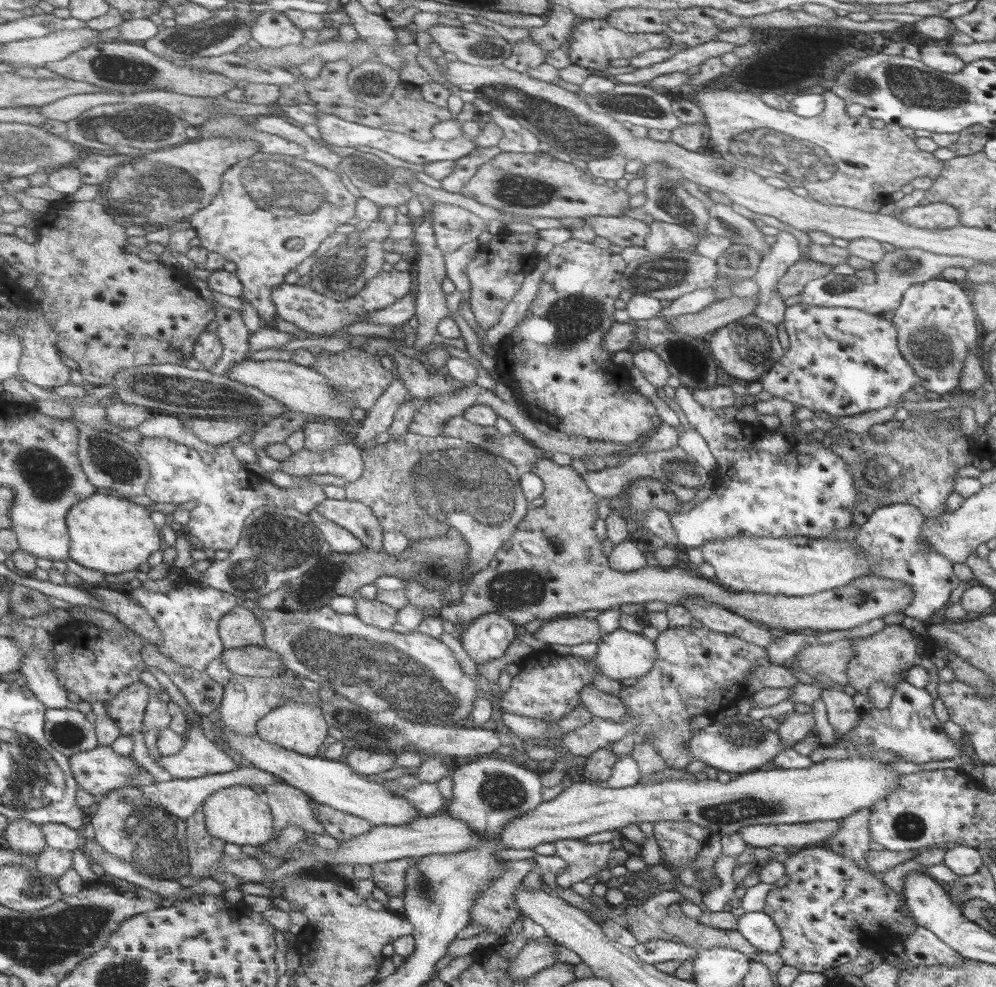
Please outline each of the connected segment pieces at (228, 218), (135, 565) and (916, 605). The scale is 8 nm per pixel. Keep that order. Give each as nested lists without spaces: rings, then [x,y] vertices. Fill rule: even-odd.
[[[260,151],[256,156],[244,159],[242,162],[235,164],[233,168],[227,172],[224,176],[224,187],[222,187],[222,193],[220,193],[218,198],[213,201],[211,206],[196,206],[188,209],[186,224],[199,232],[199,238],[202,240],[202,246],[204,248],[208,251],[222,254],[226,260],[232,261],[238,266],[237,272],[241,276],[242,282],[245,284],[246,288],[244,297],[246,297],[247,301],[250,301],[260,311],[260,314],[263,316],[262,320],[265,321],[266,326],[274,327],[279,319],[278,307],[273,299],[274,289],[278,288],[279,284],[284,283],[284,274],[288,274],[289,272],[296,270],[296,266],[298,266],[298,264],[304,262],[310,254],[315,254],[316,248],[318,248],[318,246],[320,246],[320,244],[322,244],[330,234],[334,234],[338,226],[348,224],[348,220],[352,220],[352,218],[354,218],[354,206],[356,206],[356,198],[346,190],[346,186],[340,182],[340,178],[338,178],[334,172],[330,172],[330,170],[326,170],[326,168],[322,168],[322,166],[314,164],[314,161],[309,161],[304,154],[302,154],[302,156],[272,156],[272,154],[264,154],[264,152]],[[290,238],[298,238],[302,246],[300,246],[300,248],[296,246],[296,248],[288,250],[288,248],[286,248],[286,242],[288,242]]]
[[[96,493],[70,512],[71,558],[106,575],[139,571],[154,552],[166,548],[161,528],[152,520],[151,513],[143,505],[128,501],[128,498]]]
[[[910,504],[881,506],[874,510],[864,525],[860,526],[854,539],[866,552],[874,576],[884,580],[896,580],[912,588],[914,601],[905,608],[904,614],[923,623],[929,621],[934,612],[944,608],[944,604],[949,603],[954,588],[961,584],[946,557],[930,551],[930,547],[922,543],[922,526],[925,522],[926,518],[916,506]]]

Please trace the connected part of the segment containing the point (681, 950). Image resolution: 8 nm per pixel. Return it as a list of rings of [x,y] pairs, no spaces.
[[[650,940],[633,947],[637,955],[646,963],[656,965],[661,962],[690,960],[695,958],[697,950],[686,943],[664,940]]]

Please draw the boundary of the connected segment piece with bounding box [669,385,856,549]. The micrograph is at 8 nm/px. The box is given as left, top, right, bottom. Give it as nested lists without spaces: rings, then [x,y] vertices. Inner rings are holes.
[[[678,385],[675,397],[690,426],[699,432],[707,442],[708,449],[716,459],[716,472],[711,480],[717,489],[710,494],[703,503],[696,504],[689,512],[677,513],[669,516],[672,528],[676,532],[678,545],[686,549],[698,548],[706,543],[714,543],[726,537],[794,537],[804,536],[810,539],[830,537],[836,530],[851,526],[852,508],[856,504],[856,488],[850,465],[822,442],[812,439],[809,433],[800,431],[794,417],[791,426],[780,425],[777,428],[768,428],[760,421],[724,422],[717,415],[715,409],[704,408],[693,397],[693,391],[684,385]]]

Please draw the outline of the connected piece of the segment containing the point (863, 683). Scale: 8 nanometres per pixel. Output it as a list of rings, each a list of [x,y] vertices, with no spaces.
[[[902,623],[886,625],[882,630],[868,637],[854,637],[852,645],[856,649],[856,654],[848,662],[847,677],[848,684],[857,692],[867,695],[869,686],[874,681],[885,682],[896,688],[906,671],[915,666],[921,666],[926,669],[930,678],[925,689],[933,695],[933,700],[939,697],[936,690],[939,685],[938,670],[934,668],[934,662],[932,662],[932,654],[934,654],[932,644],[930,641],[925,641],[925,647],[922,649],[922,644],[918,644],[918,636],[914,636],[914,632],[911,632],[910,628],[903,627]]]

